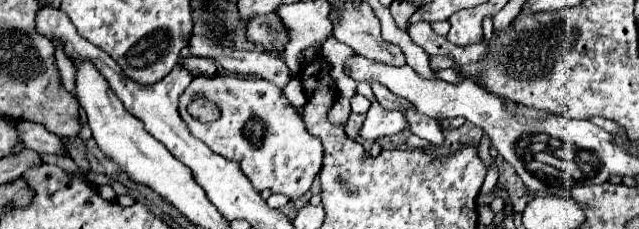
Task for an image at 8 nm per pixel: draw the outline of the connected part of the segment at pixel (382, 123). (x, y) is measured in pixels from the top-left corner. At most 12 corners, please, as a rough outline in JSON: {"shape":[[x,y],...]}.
{"shape":[[368,82],[356,92],[371,102],[358,130],[360,138],[374,142],[408,128],[400,112],[384,110]]}

